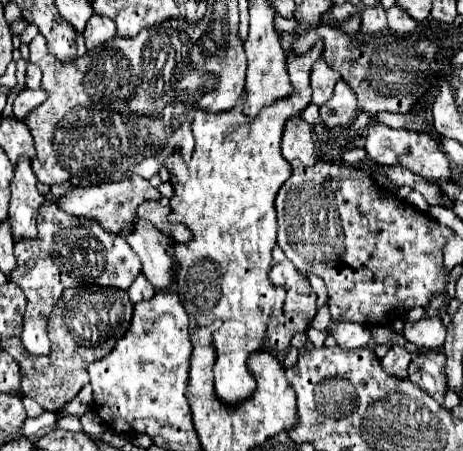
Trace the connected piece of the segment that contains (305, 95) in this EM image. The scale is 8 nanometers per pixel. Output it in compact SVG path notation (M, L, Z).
M317 43L309 53L287 57L287 71L293 79L293 87L297 87L297 95L289 95L289 99L281 99L267 107L257 115L253 123L245 123L245 115L241 115L241 99L239 103L225 113L205 115L197 113L193 119L195 131L195 151L191 161L181 161L175 153L167 157L165 165L173 175L173 189L175 197L171 199L171 223L183 223L191 233L193 239L189 243L173 243L169 247L169 257L173 259L175 267L175 285L181 297L181 303L189 315L195 311L207 311L209 317L215 317L215 331L213 331L213 347L217 353L215 361L215 393L219 401L227 407L239 407L247 401L257 385L251 369L247 367L247 359L265 349L265 333L271 317L277 317L283 323L283 299L285 291L281 287L273 287L269 283L269 267L273 265L271 251L275 247L277 237L277 219L273 199L281 185L291 175L291 165L281 155L281 135L285 121L293 115L299 115L305 105L311 103L311 65L321 57L321 43Z

